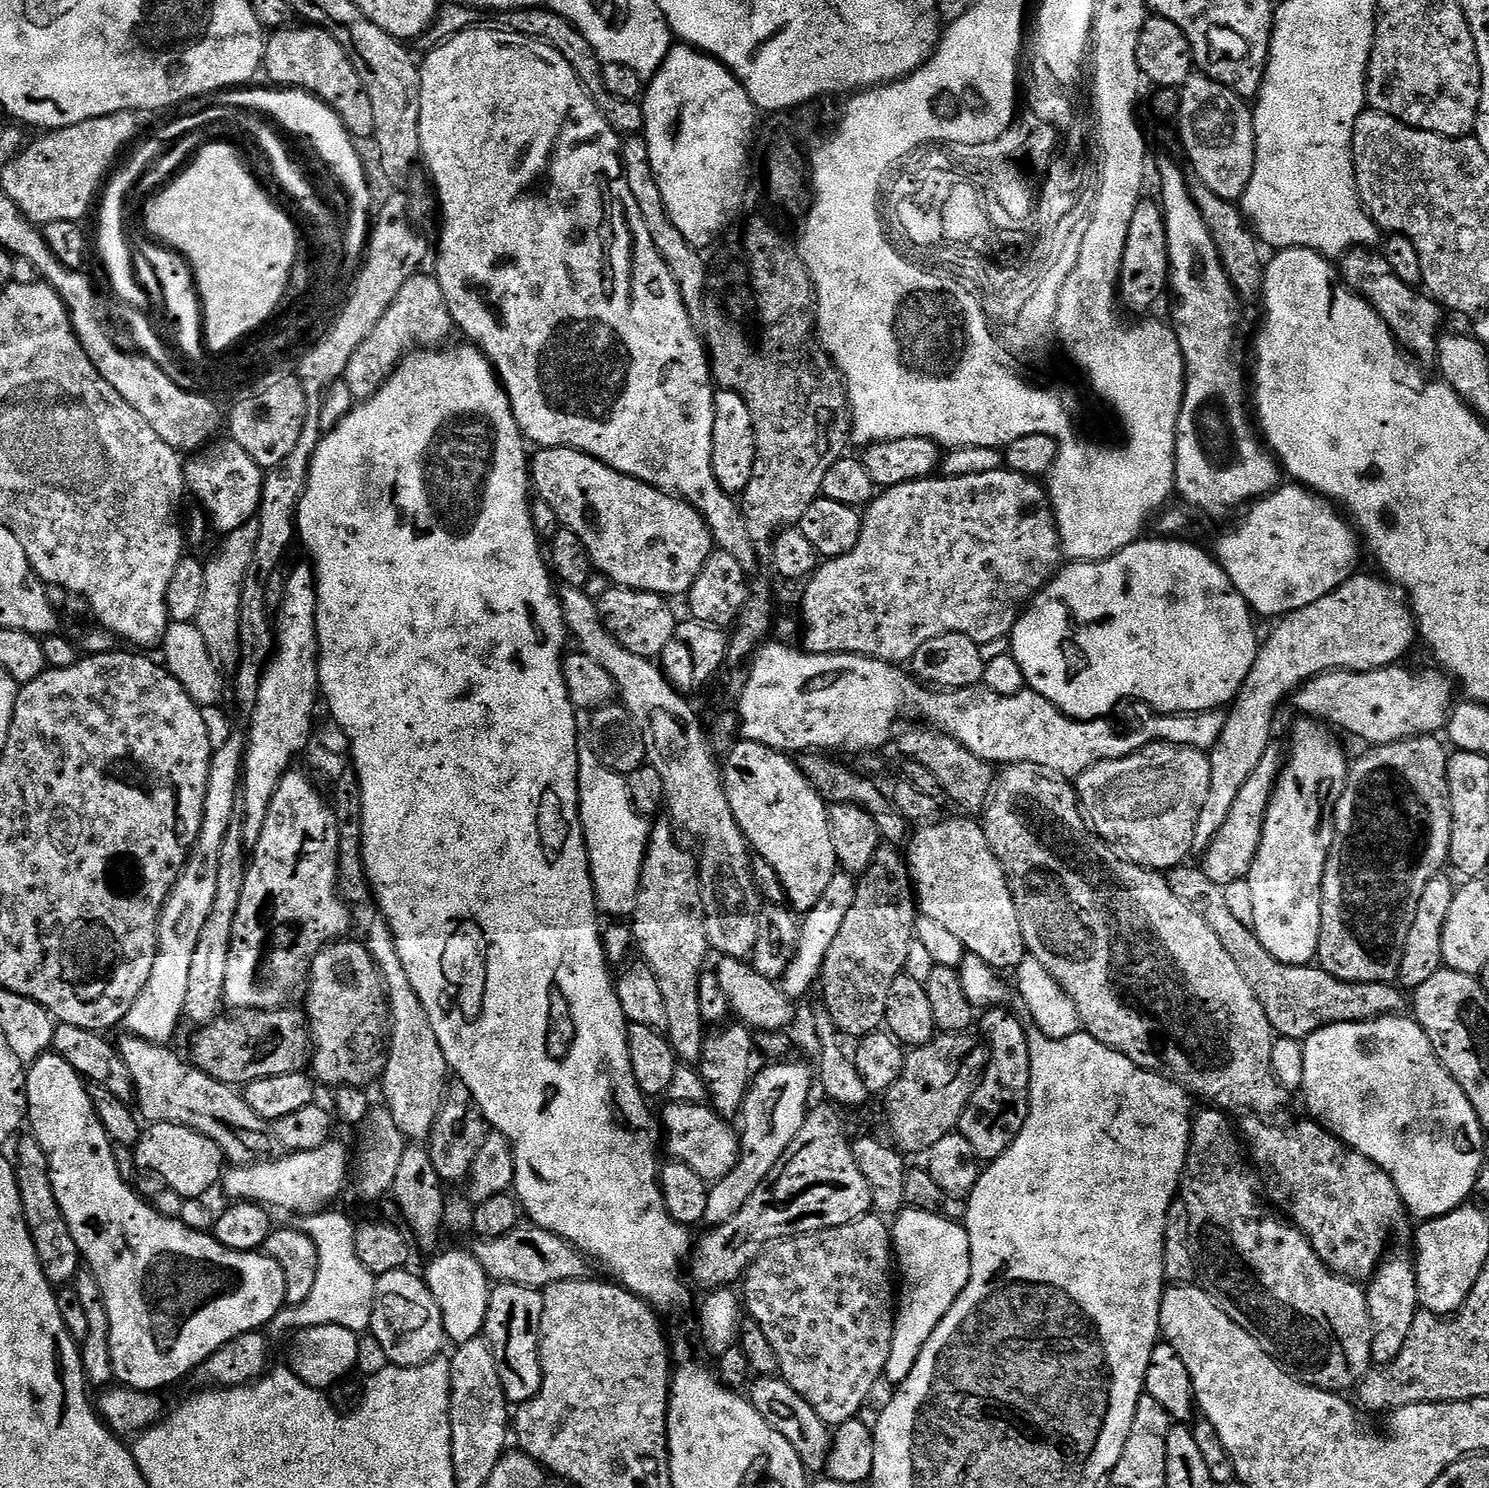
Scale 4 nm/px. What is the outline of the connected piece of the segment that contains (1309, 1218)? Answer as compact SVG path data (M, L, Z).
M1308 1118L1293 1128L1269 1134L1268 1164L1280 1175L1281 1182L1292 1188L1291 1223L1307 1236L1324 1264L1350 1280L1371 1280L1386 1255L1384 1243L1388 1240L1388 1220L1402 1212L1400 1195L1392 1179L1373 1160L1358 1154L1343 1144L1340 1137L1332 1135Z

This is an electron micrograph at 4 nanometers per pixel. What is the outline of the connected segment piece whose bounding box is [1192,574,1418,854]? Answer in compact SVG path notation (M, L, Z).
M1361 574L1353 575L1351 580L1348 580L1342 586L1338 586L1330 594L1326 594L1326 598L1318 598L1318 602L1310 602L1310 606L1306 606L1297 612L1291 612L1288 616L1283 617L1279 621L1280 624L1268 637L1263 637L1262 643L1259 645L1256 657L1254 658L1254 666L1250 666L1250 674L1246 678L1246 682L1241 686L1240 693L1236 695L1236 699L1230 705L1230 711L1227 713L1224 729L1220 735L1220 743L1217 747L1211 749L1210 759L1212 765L1210 766L1210 794L1206 798L1206 803L1202 806L1202 814L1198 814L1198 826L1194 830L1193 849L1197 853L1204 854L1212 845L1212 840L1220 833L1222 826L1226 822L1226 818L1230 814L1230 810L1234 806L1234 798L1238 798L1238 790L1242 790L1242 786L1246 786L1246 778L1250 778L1250 774L1254 774L1254 770L1258 770L1258 762L1262 762L1262 758L1270 750L1268 744L1272 740L1272 723L1276 720L1276 711L1280 708L1280 703L1284 699L1291 697L1298 691L1303 684L1308 680L1314 679L1316 676L1321 676L1324 672L1373 672L1379 668L1393 667L1408 651L1412 648L1412 643L1417 643L1418 629L1412 614L1411 607L1406 603L1405 597L1387 579L1379 578L1375 580L1372 576L1360 576Z

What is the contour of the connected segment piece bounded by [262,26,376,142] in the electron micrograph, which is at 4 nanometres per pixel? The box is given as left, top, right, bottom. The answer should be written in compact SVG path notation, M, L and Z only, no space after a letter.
M285 26L273 31L267 37L264 46L263 75L268 75L273 85L283 86L288 90L308 92L328 104L338 114L344 129L357 142L371 141L376 135L374 130L374 110L370 107L370 94L358 78L358 70L350 66L346 50L334 42L330 33L315 26Z

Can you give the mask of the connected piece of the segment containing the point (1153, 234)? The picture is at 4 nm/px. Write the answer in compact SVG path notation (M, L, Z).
M1141 199L1134 210L1134 218L1130 218L1130 230L1126 234L1126 246L1122 254L1120 279L1118 285L1118 300L1132 312L1148 314L1160 300L1160 295L1167 293L1170 288L1170 273L1168 270L1168 239L1164 225L1164 209L1155 199Z

